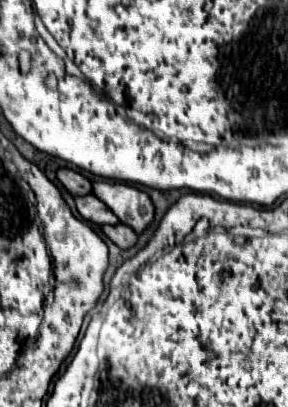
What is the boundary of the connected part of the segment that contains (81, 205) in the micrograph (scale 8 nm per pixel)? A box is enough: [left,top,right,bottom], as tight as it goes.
[76,195,120,225]

